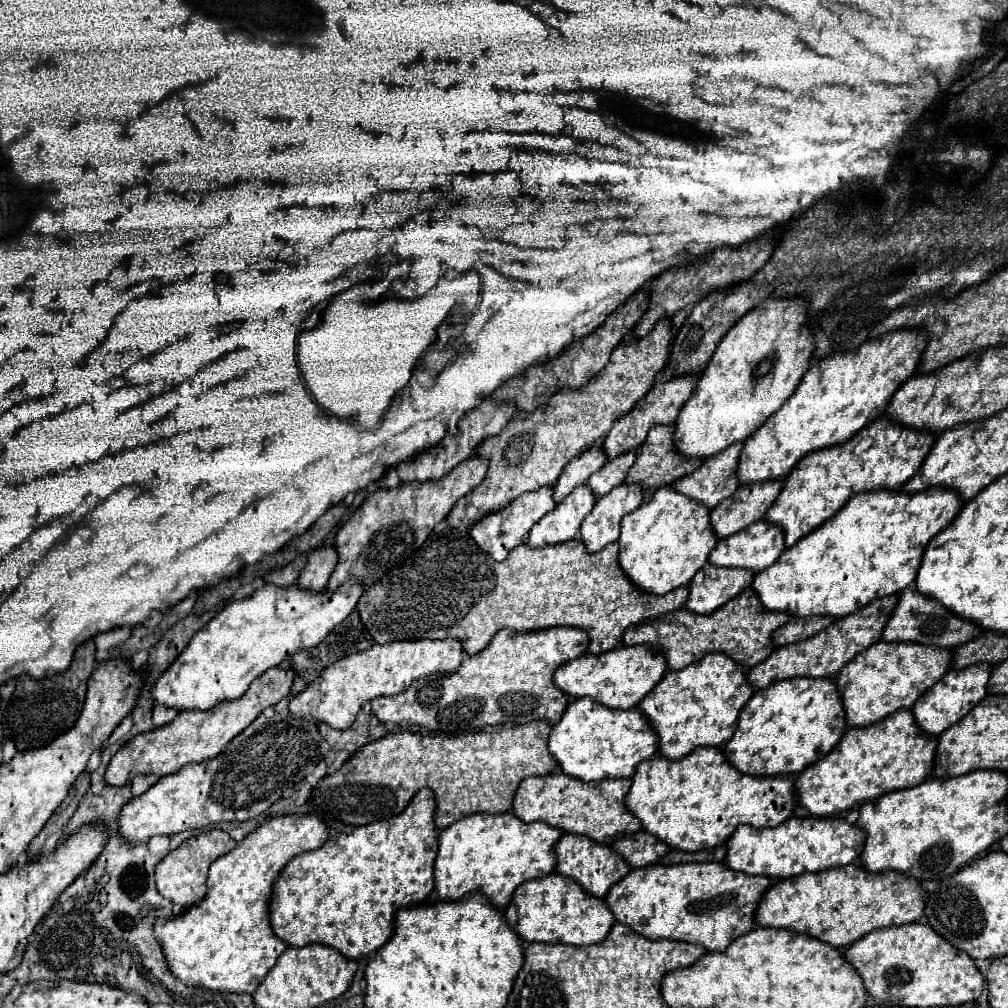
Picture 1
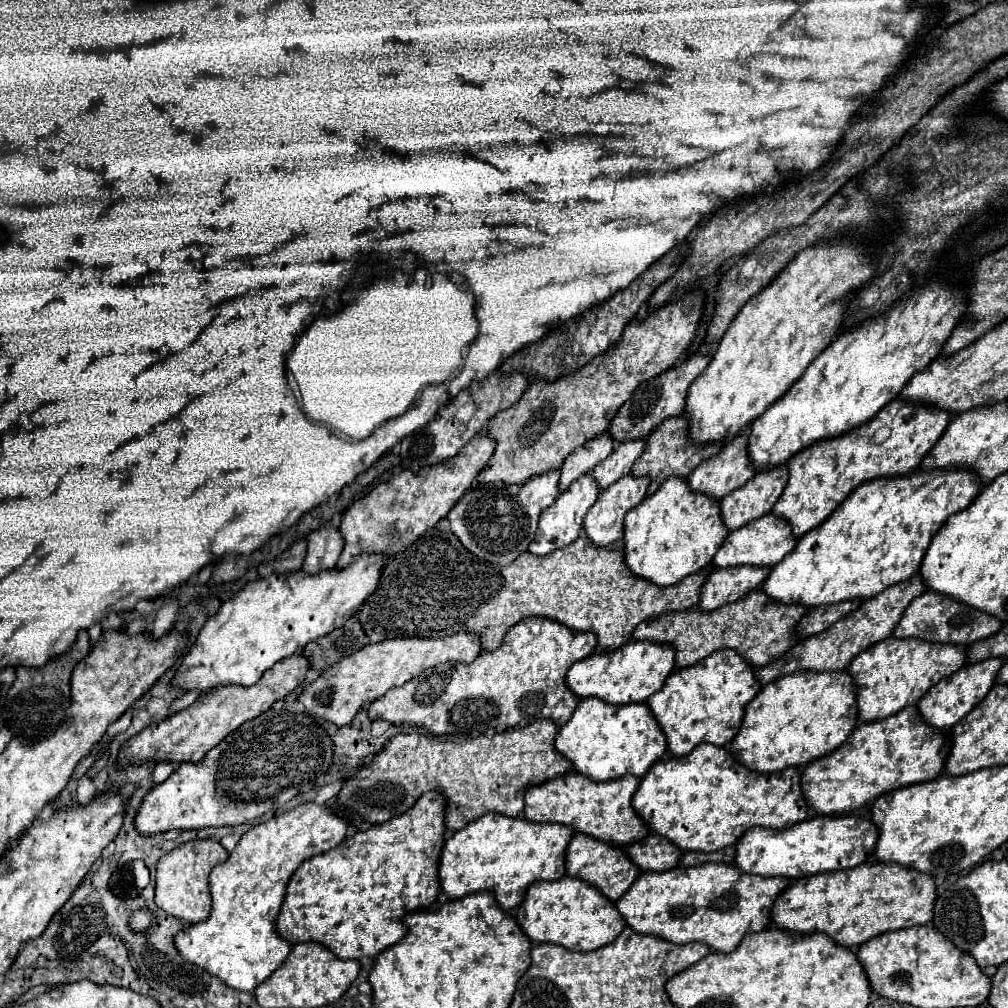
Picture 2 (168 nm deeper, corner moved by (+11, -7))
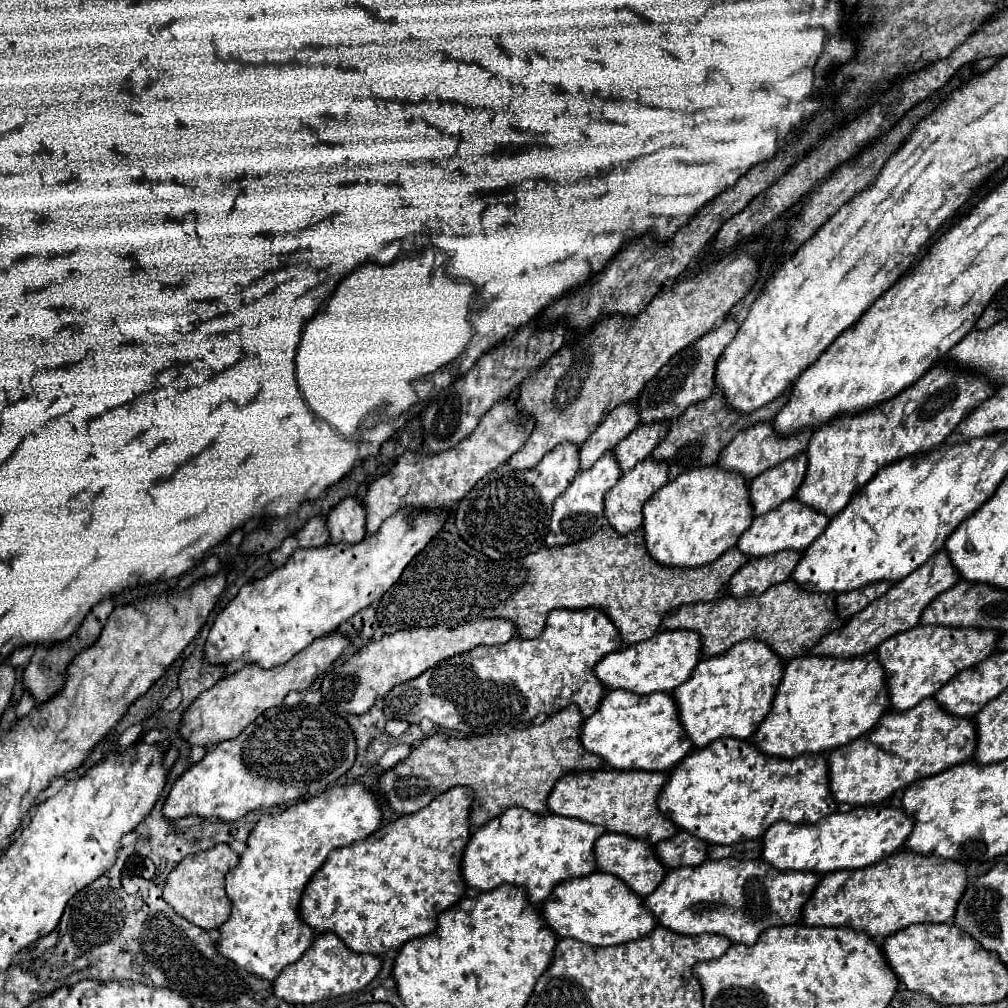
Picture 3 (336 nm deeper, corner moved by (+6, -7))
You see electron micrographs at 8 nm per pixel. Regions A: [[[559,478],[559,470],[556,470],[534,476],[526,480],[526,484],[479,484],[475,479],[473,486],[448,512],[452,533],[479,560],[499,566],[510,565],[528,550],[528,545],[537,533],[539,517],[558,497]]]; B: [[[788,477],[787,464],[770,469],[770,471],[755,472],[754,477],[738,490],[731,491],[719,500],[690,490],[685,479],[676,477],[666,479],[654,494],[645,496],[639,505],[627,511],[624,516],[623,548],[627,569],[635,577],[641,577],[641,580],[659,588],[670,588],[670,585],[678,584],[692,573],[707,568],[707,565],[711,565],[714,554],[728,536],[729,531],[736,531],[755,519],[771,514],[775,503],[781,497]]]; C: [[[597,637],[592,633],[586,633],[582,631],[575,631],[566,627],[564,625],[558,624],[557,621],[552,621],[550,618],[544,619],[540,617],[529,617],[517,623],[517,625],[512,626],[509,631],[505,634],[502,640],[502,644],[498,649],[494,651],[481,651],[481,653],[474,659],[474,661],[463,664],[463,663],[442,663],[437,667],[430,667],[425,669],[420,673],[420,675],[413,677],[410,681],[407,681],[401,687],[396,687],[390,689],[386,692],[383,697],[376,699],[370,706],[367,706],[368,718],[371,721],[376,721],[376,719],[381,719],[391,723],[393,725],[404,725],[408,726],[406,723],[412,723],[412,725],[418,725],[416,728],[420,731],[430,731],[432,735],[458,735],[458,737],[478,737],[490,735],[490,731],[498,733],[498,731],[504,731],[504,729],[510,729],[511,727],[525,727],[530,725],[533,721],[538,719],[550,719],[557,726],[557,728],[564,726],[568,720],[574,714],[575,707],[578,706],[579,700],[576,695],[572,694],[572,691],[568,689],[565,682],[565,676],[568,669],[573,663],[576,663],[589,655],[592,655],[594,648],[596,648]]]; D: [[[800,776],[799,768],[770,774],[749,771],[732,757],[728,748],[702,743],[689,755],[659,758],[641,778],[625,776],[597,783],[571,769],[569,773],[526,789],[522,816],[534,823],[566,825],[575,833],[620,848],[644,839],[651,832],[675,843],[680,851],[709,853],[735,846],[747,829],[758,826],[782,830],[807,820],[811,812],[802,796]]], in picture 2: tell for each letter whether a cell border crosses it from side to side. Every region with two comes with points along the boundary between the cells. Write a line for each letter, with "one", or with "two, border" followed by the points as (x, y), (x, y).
A: one
B: two, border (719, 500), (719, 516), (728, 532)
C: one
D: two, border (641, 778), (631, 796), (630, 804), (635, 814), (651, 831)

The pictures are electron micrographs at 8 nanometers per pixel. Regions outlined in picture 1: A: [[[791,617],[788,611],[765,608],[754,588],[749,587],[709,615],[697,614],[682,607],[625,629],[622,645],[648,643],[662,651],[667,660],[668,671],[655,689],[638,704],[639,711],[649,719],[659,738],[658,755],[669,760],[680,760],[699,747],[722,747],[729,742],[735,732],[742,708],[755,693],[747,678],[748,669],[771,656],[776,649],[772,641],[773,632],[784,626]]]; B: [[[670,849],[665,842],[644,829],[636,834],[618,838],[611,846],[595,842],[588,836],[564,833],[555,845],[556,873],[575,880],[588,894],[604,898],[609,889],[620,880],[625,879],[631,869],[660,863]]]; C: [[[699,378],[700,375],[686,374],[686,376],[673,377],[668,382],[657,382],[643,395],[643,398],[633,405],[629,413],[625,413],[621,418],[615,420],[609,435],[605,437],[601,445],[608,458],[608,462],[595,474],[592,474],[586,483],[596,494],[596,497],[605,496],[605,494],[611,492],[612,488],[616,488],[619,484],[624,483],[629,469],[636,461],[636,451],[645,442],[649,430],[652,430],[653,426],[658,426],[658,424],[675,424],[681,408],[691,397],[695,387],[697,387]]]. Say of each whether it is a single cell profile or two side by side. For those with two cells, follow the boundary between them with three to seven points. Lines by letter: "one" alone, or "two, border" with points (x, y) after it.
A: two, border (747, 669), (725, 653), (713, 651), (680, 669), (668, 670)
B: two, border (611, 845), (622, 856), (632, 868)
C: two, border (635, 451), (633, 449), (624, 451), (608, 460)

